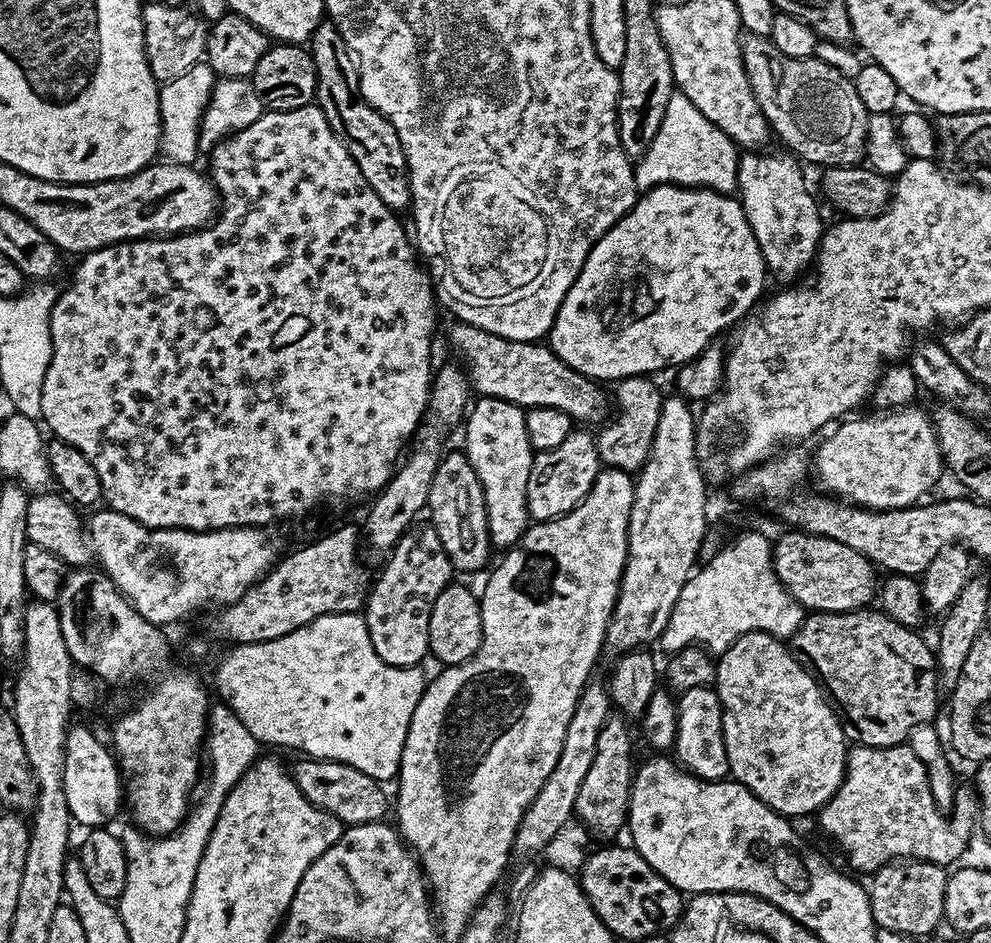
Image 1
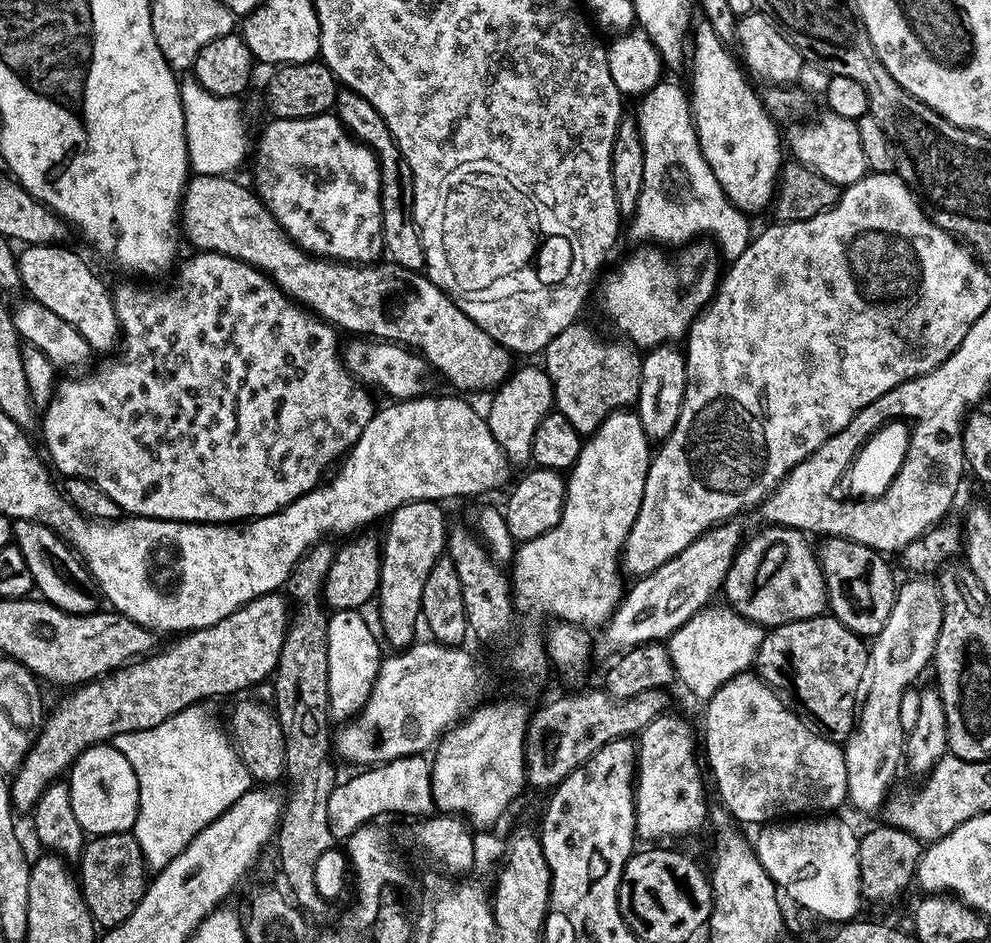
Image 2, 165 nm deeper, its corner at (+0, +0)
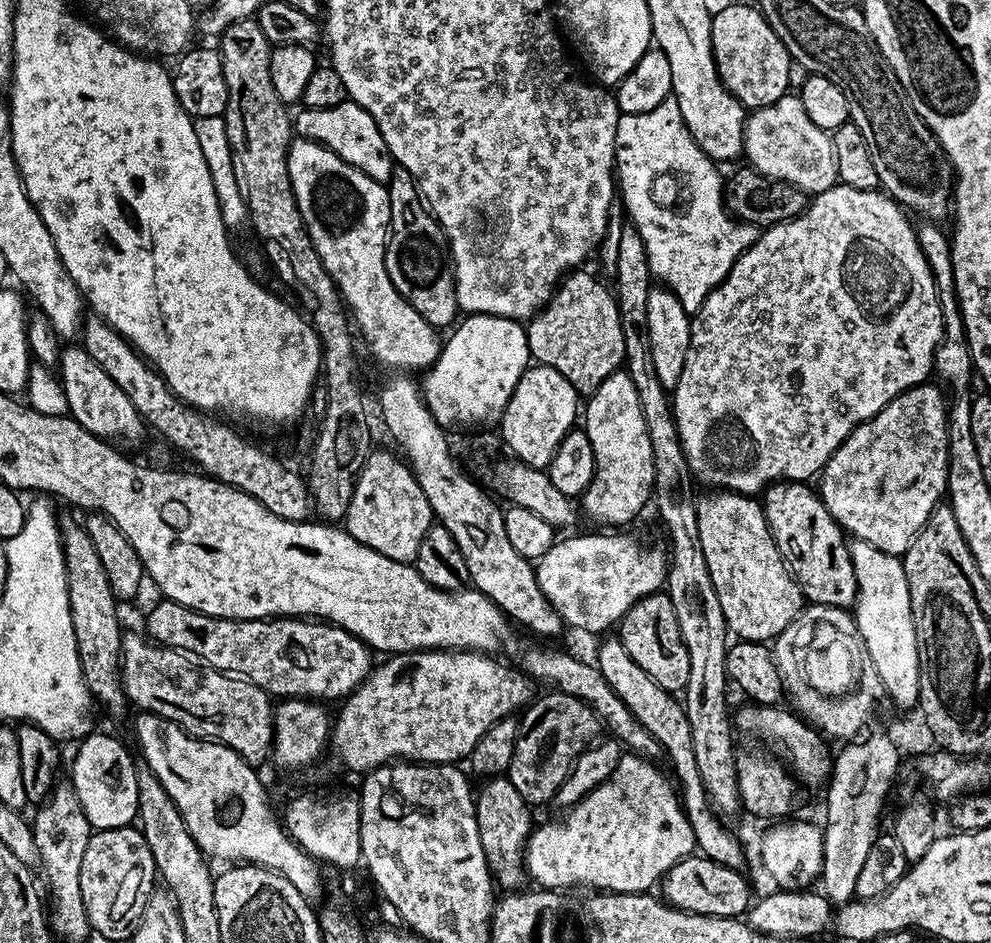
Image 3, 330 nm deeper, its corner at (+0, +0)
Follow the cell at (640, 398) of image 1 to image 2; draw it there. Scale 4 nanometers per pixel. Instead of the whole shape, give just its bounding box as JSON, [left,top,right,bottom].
[542,324,642,438]

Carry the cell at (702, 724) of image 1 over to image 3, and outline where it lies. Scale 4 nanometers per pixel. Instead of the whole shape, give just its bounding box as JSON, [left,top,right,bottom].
[524,767,697,894]

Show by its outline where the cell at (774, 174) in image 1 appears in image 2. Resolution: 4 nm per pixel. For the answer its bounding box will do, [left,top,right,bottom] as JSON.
[690,22,786,214]

